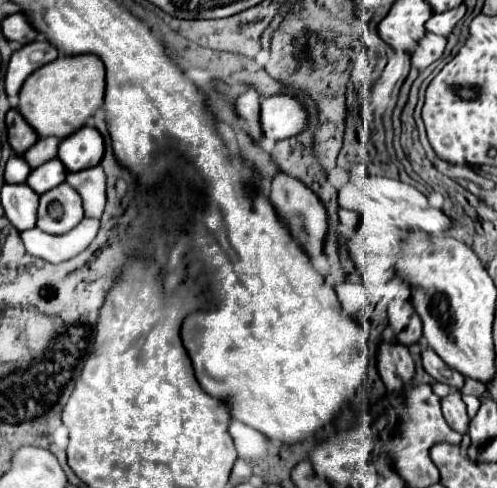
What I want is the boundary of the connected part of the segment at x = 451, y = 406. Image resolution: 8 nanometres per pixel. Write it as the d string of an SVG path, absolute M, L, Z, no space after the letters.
M454 391L454 393L446 395L446 397L442 397L440 403L442 403L442 415L444 415L446 423L448 423L454 431L458 431L458 433L464 435L470 419L468 419L468 415L466 415L466 405L464 405L464 401L462 401L460 391Z

